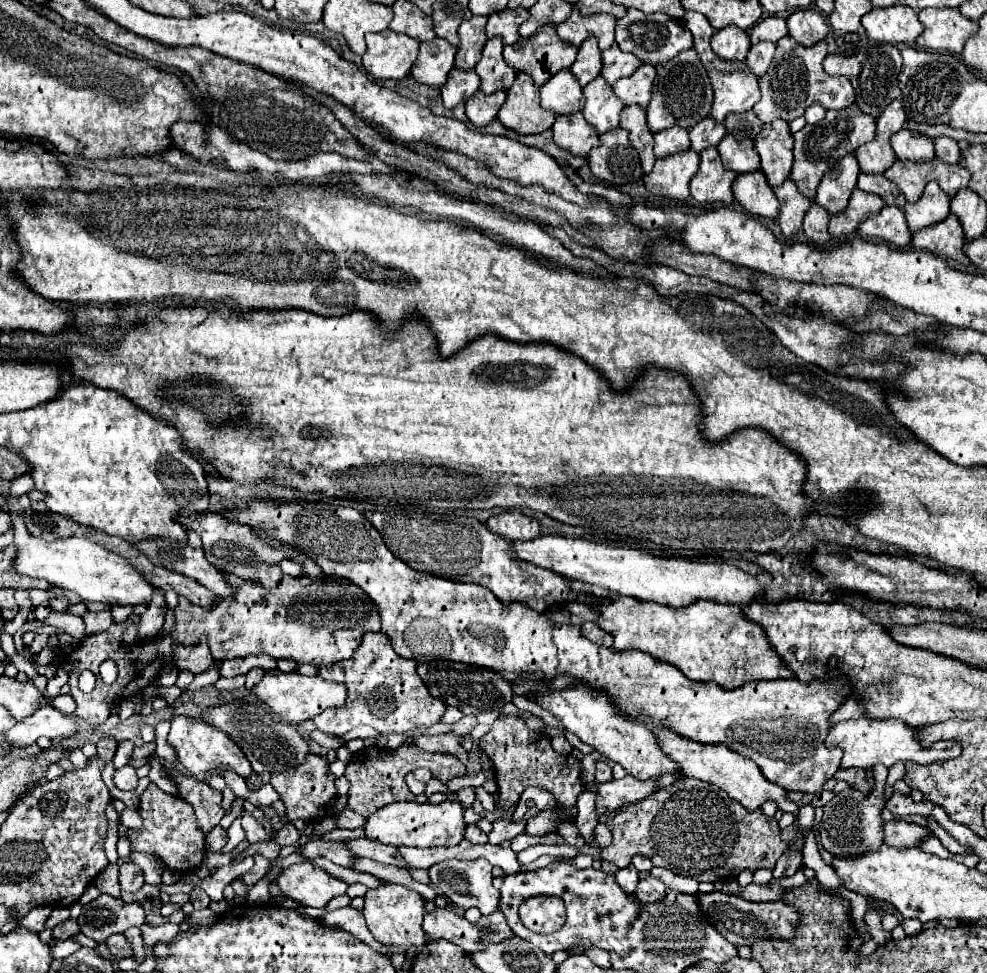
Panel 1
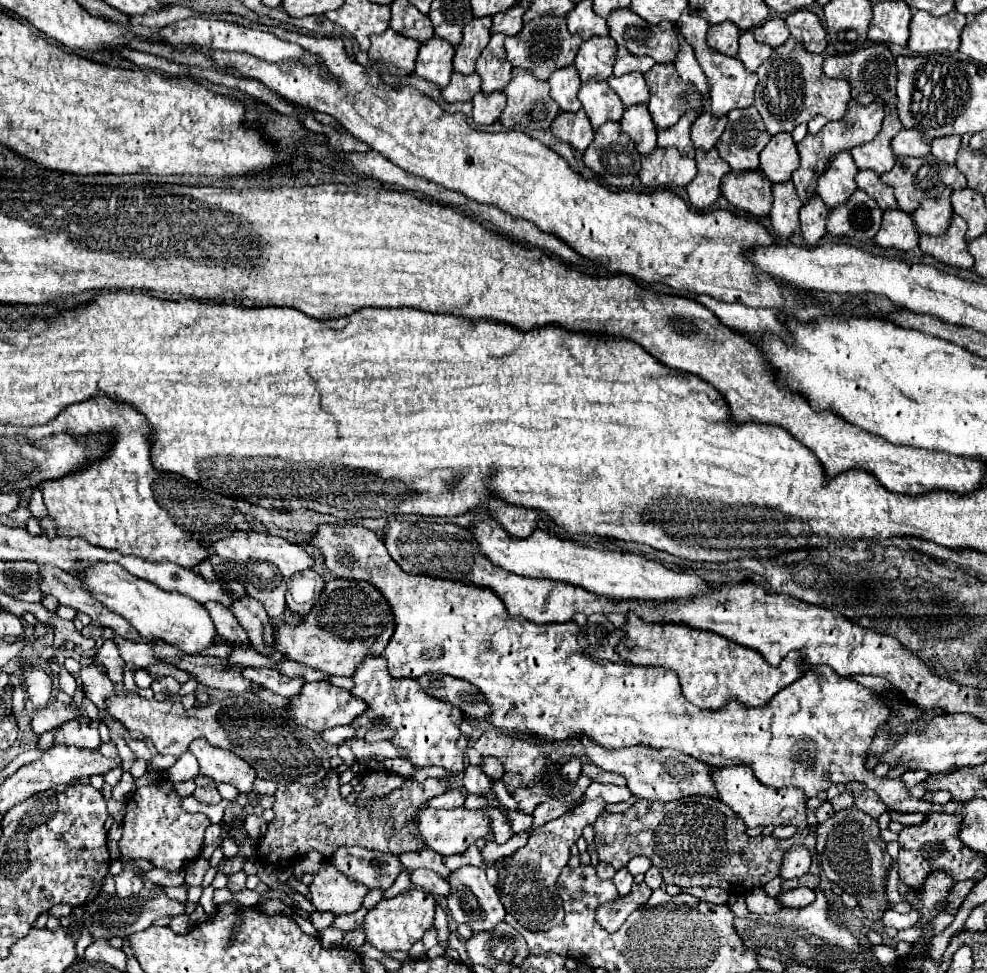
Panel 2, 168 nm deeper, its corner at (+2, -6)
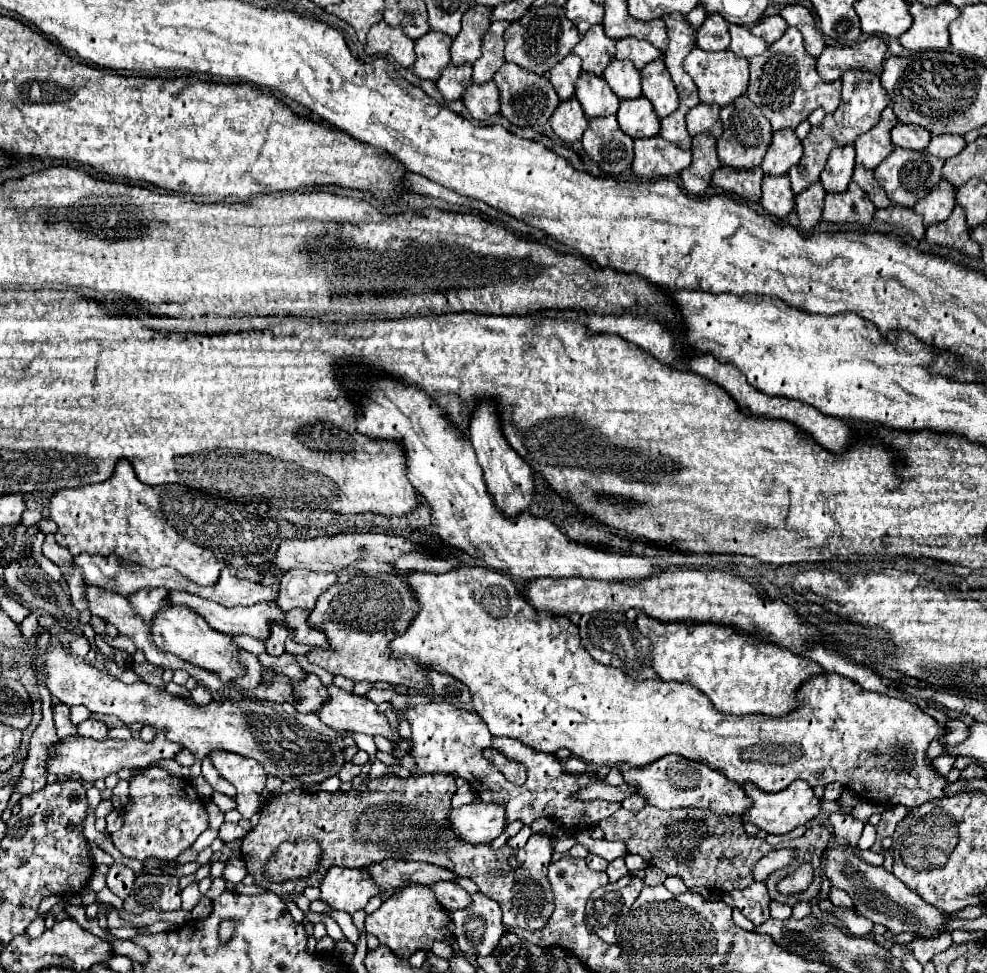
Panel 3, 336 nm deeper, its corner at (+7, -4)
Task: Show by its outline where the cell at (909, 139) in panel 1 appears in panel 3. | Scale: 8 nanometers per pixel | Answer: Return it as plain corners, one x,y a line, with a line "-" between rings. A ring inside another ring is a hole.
898,123
892,129
892,143
904,149
916,149
922,151
928,147
930,143
930,131
920,127
920,125
906,125
906,123

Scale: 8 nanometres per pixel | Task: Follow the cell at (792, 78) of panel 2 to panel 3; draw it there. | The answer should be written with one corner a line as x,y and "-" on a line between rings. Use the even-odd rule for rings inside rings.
788,27
782,39
768,45
762,55
750,59
750,85
746,95
760,107
774,129
796,129
816,107
834,113
840,105
840,89
840,81
826,83
820,79
816,59
806,53
802,33
796,27

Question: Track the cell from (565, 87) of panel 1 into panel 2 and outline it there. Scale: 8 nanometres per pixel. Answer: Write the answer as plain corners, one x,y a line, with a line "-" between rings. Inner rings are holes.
573,65
557,69
549,81
551,85
551,97
559,103
561,111
579,111
581,109
581,101
577,99
581,81
577,79
577,71

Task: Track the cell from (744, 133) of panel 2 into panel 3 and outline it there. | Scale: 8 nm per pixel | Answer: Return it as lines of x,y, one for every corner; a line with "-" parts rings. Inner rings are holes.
738,97
720,111
724,133
718,139
718,159
722,165
736,167
736,169
752,169
758,167
766,155
768,145
772,143
772,125
760,113
760,109
746,97

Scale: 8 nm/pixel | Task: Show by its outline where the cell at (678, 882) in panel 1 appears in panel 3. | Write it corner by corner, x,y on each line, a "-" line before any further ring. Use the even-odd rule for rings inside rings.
648,865
648,867
646,867
644,883
646,883
646,885
662,885
666,877
668,877
668,875
666,875
662,869
658,869
656,865

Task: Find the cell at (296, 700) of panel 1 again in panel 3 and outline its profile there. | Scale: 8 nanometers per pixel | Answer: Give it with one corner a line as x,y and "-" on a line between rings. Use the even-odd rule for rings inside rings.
330,685
330,687
328,687
328,693
330,693
332,699
330,699
328,703
324,703
324,707
322,707
320,713
318,713
318,717
320,717
320,721
322,721
324,725
328,725
328,727
332,727
332,729
338,729
338,731
340,731
340,729
348,729
348,731
366,733
366,735
372,735
372,737
374,737
374,735
382,735
384,739
388,739
388,741
392,743
392,747
394,747
394,749
392,749
392,757
396,757
396,759
402,759
402,757
408,753
408,749
412,749
412,741
410,741
410,739
402,739
400,733
390,727
386,715
378,711
378,705
372,703
368,697
356,695
356,693
348,693
348,691
344,691
344,689
338,689
336,685

